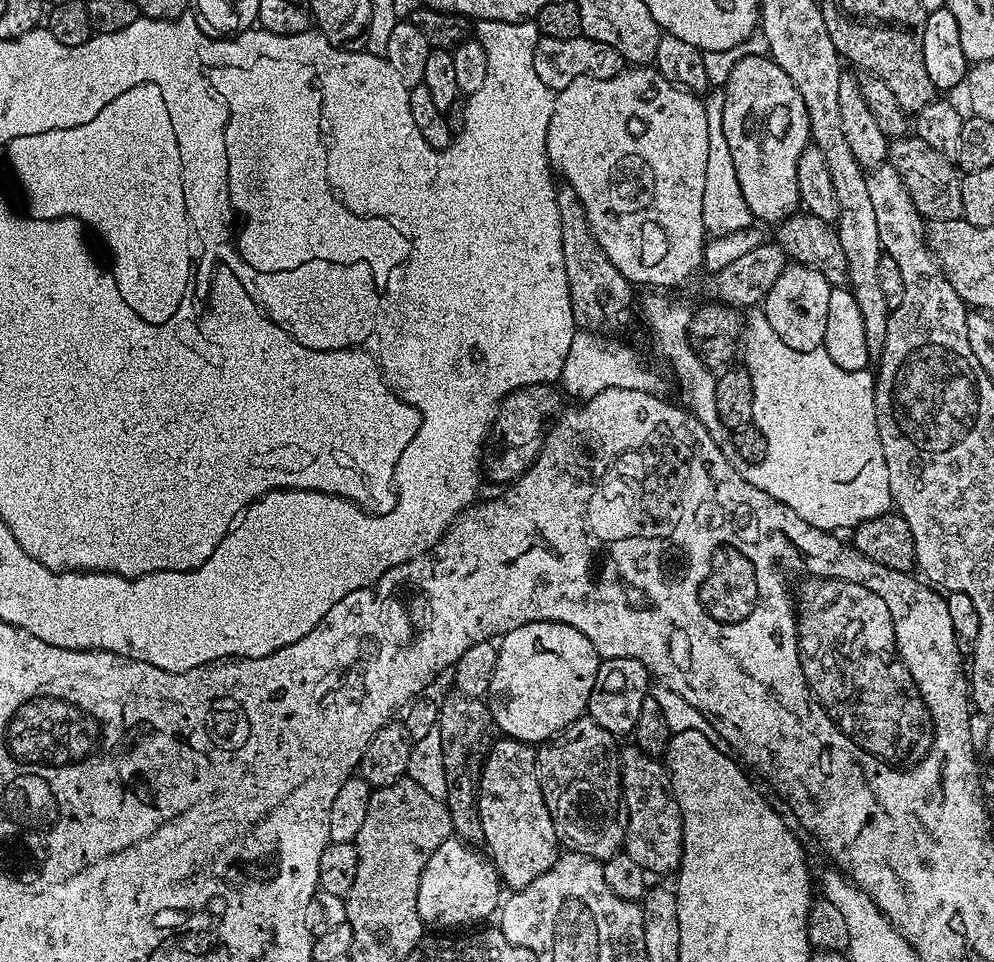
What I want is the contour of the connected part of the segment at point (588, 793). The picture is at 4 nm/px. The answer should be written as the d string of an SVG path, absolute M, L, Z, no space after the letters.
M590 718L575 720L569 728L539 745L536 754L536 773L540 779L542 798L550 810L557 841L567 851L586 854L598 861L609 860L624 846L628 825L628 807L620 789L620 754L617 737Z

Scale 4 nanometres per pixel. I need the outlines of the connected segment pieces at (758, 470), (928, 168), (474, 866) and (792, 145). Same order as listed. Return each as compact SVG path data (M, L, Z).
M762 310L747 313L742 328L742 364L748 369L754 386L752 424L762 430L766 438L766 454L747 465L750 486L758 486L758 490L770 494L770 498L790 506L790 510L810 526L833 534L839 533L839 528L851 530L870 518L878 518L883 512L893 511L890 474L878 438L876 382L871 371L842 370L823 347L813 352L790 350L790 346L770 330L770 322L766 322Z
M910 134L889 143L888 162L898 171L907 187L914 206L927 221L958 220L962 212L962 176L953 161L938 154L932 146L923 142L920 136Z
M450 838L430 854L430 862L426 862L426 870L422 870L422 882L418 882L418 914L420 921L432 930L460 930L465 926L476 926L479 920L495 913L501 907L502 881L496 872L496 865L487 855L476 853L473 845L465 844L459 838Z
M744 55L730 72L729 80L723 84L724 105L722 106L722 130L726 134L726 143L730 146L730 155L734 157L734 170L738 170L738 184L742 186L742 196L746 198L746 206L750 206L753 217L757 221L765 220L771 226L780 224L790 216L795 215L801 207L800 194L798 192L798 158L810 147L812 131L810 130L810 118L806 114L806 102L802 102L802 94L798 94L798 86L790 82L790 74L782 70L768 56Z

